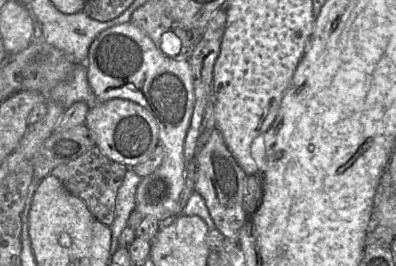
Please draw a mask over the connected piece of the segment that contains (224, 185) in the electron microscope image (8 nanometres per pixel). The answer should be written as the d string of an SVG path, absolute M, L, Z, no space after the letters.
M214 129L206 144L197 151L196 146L197 172L195 181L195 192L199 193L205 200L209 213L216 225L216 228L227 238L238 241L239 232L244 225L247 214L243 207L243 197L248 176L242 166L238 163L232 152L225 143L219 129Z

